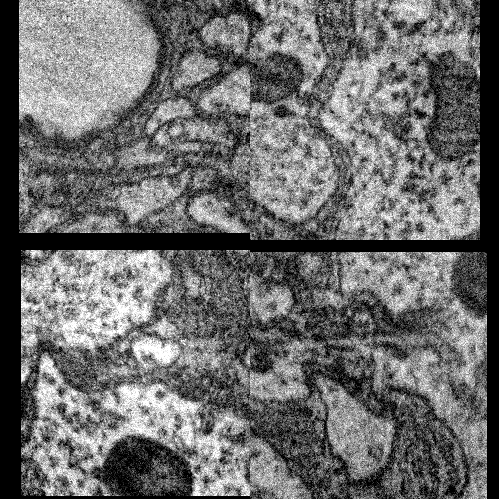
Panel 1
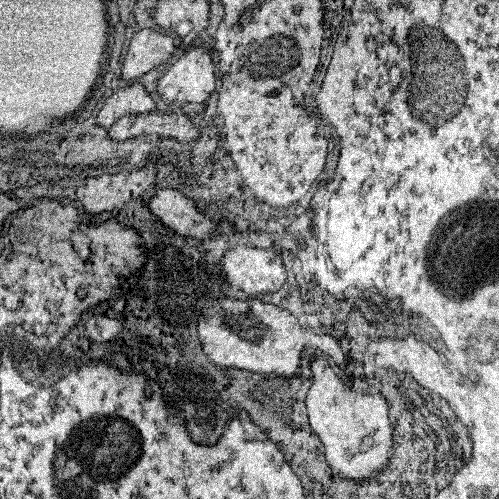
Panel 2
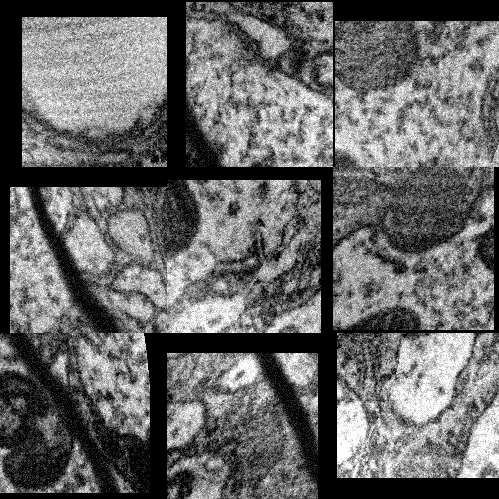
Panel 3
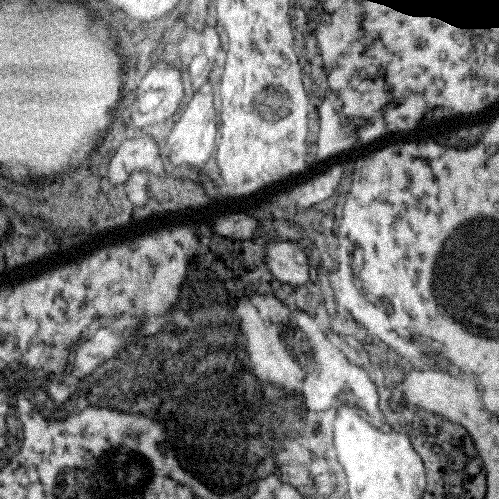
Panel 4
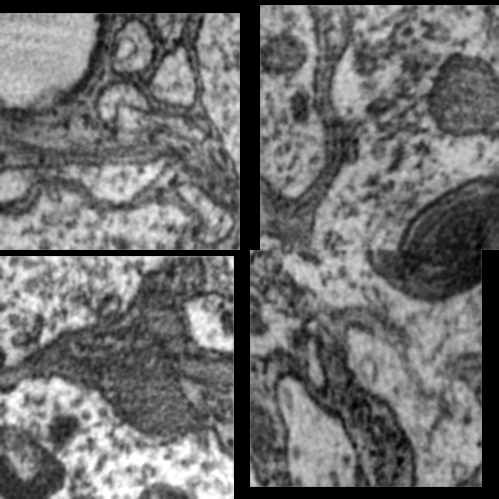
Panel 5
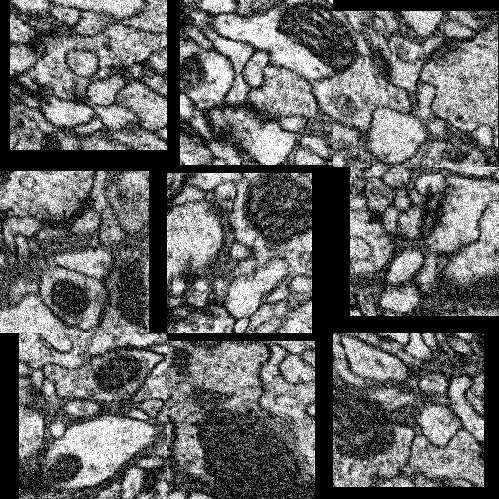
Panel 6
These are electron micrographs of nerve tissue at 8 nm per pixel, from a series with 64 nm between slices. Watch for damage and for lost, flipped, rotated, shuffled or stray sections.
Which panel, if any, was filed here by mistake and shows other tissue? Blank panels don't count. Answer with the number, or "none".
6

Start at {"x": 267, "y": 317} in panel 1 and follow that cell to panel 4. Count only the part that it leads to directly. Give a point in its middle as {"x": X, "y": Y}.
{"x": 287, "y": 261}

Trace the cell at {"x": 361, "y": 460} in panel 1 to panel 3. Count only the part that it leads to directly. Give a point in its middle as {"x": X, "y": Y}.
{"x": 421, "y": 377}

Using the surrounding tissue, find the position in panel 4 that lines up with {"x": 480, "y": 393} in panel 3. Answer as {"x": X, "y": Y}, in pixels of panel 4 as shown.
{"x": 321, "y": 493}

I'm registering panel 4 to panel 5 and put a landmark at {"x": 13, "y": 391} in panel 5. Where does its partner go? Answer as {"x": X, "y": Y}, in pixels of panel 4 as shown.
{"x": 66, "y": 434}

